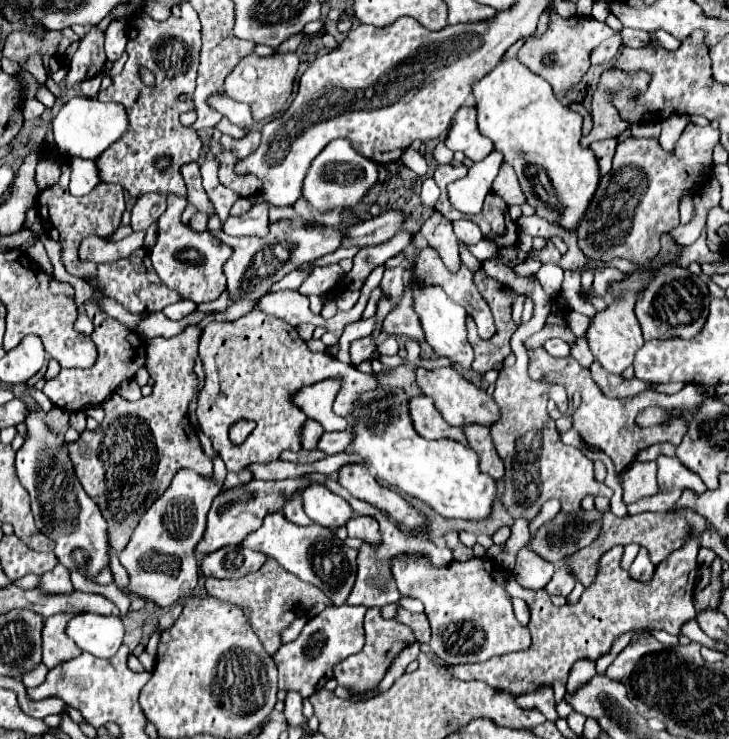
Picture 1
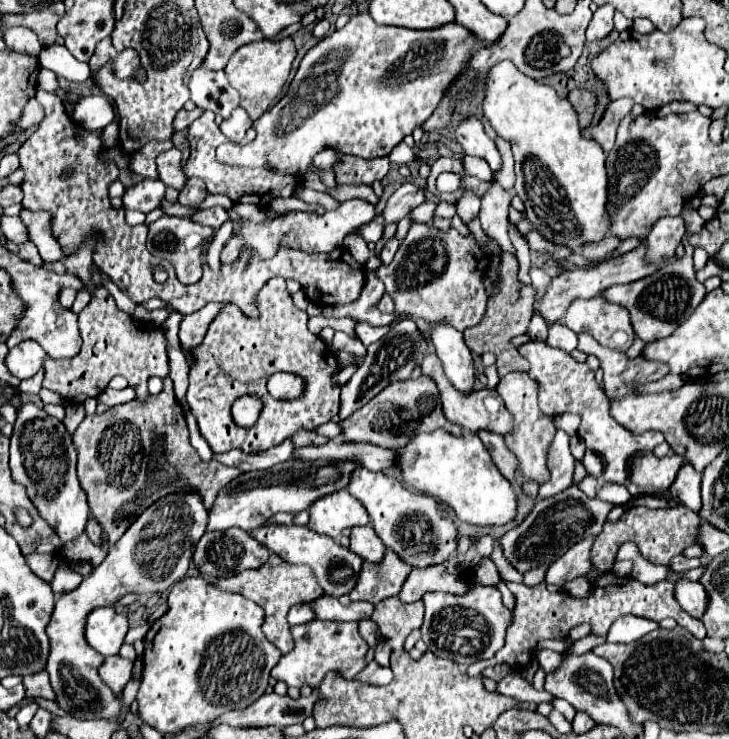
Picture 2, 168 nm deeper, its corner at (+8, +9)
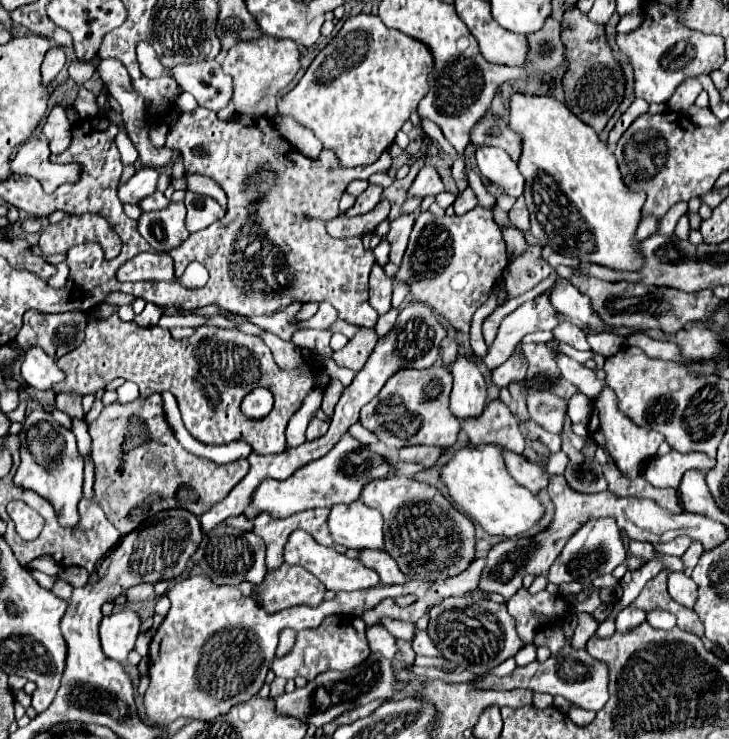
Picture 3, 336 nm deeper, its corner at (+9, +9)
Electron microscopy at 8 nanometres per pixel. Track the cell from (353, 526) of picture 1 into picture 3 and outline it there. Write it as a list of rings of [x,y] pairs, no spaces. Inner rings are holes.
[[[363,548],[359,552],[359,560],[365,566],[373,568],[381,576],[381,582],[383,584],[403,584],[405,582],[405,576],[399,570],[397,562],[385,550],[369,550],[369,548]]]

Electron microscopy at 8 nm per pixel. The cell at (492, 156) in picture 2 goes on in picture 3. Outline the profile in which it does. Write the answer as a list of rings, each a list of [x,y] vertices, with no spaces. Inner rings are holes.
[[[477,146],[475,148],[475,160],[481,170],[481,174],[503,186],[509,196],[521,196],[523,194],[523,176],[517,170],[517,162],[513,162],[501,148],[489,148],[489,146]]]

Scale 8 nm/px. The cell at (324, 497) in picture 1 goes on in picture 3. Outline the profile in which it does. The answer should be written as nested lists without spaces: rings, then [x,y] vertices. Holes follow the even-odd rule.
[[[361,500],[353,504],[337,504],[329,512],[329,532],[333,542],[347,548],[383,548],[383,516],[365,506]]]

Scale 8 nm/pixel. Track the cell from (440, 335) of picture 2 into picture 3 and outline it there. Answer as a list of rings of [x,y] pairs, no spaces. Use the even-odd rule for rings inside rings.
[[[457,354],[455,362],[451,364],[451,374],[451,412],[457,418],[479,416],[487,404],[487,386],[477,364],[469,356]]]

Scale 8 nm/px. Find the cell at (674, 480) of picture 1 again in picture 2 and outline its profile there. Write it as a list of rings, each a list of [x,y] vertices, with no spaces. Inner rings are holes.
[[[684,464],[684,468],[678,472],[674,484],[670,486],[670,496],[684,504],[686,508],[700,512],[702,508],[702,496],[700,496],[700,480],[702,474],[694,470],[692,464]]]

